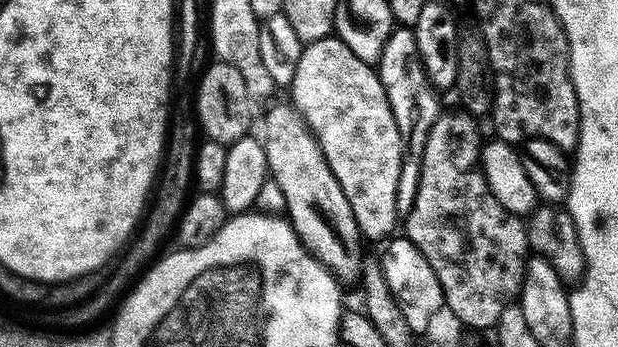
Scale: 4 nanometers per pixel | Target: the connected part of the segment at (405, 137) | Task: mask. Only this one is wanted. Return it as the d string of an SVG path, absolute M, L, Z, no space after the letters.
M409 28L394 29L393 35L383 48L381 60L376 63L375 69L381 76L385 95L391 104L391 112L395 116L395 124L399 128L403 149L399 184L397 185L397 212L398 215L408 216L413 202L417 199L417 189L421 183L421 165L423 164L423 152L427 148L427 136L439 117L437 100L433 96L434 91L429 85L421 57L417 51L416 33Z

